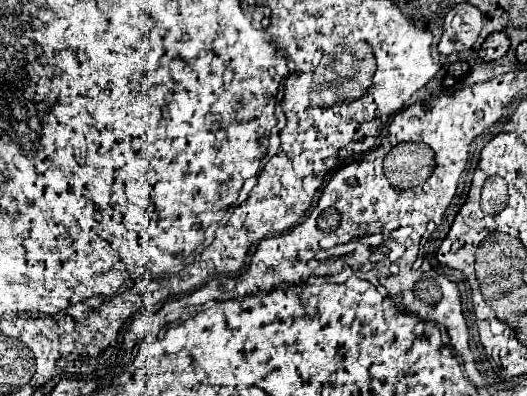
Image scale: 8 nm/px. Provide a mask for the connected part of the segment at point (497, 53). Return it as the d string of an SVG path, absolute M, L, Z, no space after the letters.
M493 32L491 36L487 36L487 40L483 42L481 50L479 50L479 56L485 60L485 62L491 62L491 60L499 60L507 54L511 46L511 40L505 32Z

